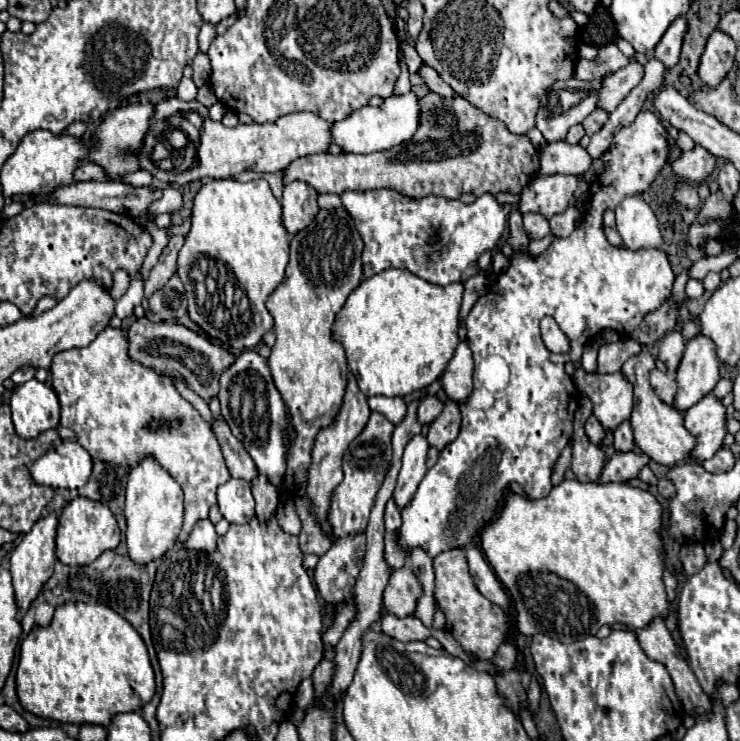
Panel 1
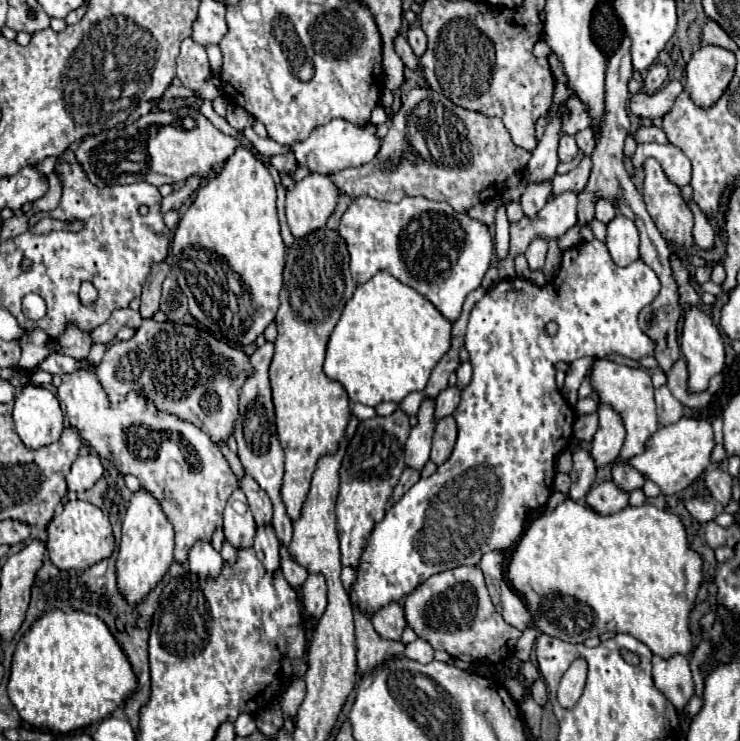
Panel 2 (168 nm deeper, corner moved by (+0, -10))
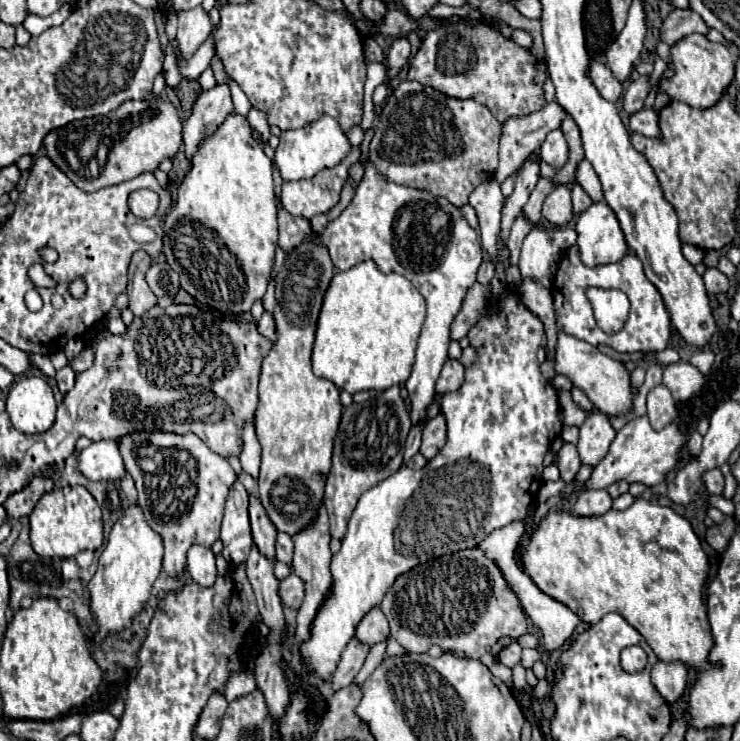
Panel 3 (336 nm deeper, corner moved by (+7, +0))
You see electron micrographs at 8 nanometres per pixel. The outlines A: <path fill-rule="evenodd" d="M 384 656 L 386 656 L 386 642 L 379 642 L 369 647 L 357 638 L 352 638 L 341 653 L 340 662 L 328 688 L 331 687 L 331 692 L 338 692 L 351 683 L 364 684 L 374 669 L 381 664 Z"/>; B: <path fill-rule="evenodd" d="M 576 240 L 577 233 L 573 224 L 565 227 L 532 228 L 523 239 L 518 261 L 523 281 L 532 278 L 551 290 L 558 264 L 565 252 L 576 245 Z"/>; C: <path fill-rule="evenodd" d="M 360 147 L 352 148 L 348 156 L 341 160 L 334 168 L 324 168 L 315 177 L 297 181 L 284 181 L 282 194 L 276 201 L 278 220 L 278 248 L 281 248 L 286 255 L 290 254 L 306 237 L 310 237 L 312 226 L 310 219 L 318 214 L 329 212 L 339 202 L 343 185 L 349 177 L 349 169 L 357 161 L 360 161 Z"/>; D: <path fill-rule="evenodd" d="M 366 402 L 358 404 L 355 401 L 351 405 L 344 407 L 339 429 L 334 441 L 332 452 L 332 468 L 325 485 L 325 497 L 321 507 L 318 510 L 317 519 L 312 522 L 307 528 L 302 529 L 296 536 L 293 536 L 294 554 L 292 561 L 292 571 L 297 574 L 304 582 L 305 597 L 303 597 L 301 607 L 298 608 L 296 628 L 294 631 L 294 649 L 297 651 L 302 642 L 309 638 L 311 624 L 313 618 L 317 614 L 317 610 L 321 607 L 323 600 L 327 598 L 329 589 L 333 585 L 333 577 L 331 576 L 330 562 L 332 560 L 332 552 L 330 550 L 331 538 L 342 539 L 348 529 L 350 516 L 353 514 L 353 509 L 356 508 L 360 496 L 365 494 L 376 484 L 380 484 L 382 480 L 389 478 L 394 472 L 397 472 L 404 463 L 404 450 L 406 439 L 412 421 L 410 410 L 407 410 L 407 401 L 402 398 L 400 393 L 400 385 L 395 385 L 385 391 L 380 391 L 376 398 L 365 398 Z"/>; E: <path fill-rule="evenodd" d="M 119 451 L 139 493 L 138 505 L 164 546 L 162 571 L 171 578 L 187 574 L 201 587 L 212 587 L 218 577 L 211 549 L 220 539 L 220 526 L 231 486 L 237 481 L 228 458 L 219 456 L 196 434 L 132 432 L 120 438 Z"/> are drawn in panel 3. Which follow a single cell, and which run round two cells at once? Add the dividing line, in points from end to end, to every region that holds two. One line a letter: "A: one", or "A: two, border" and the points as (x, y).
A: two, border (370, 647), (360, 669), (352, 680), (353, 682)
B: one
C: two, border (278, 199), (280, 204), (292, 215), (301, 215), (309, 219)
D: two, border (322, 505), (327, 514), (329, 522), (328, 532), (331, 537)
E: two, border (209, 549), (204, 545), (195, 543), (187, 551), (185, 556), (185, 570), (187, 573)

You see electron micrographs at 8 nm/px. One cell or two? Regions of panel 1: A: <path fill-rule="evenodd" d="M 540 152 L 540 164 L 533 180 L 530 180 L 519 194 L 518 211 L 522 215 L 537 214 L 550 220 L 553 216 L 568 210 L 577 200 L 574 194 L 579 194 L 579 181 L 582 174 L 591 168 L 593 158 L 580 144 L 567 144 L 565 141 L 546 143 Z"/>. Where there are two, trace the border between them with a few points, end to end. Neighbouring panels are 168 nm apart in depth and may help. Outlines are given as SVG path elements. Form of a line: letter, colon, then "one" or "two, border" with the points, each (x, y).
A: two, border (534, 177), (551, 175), (553, 173), (568, 173), (579, 178)

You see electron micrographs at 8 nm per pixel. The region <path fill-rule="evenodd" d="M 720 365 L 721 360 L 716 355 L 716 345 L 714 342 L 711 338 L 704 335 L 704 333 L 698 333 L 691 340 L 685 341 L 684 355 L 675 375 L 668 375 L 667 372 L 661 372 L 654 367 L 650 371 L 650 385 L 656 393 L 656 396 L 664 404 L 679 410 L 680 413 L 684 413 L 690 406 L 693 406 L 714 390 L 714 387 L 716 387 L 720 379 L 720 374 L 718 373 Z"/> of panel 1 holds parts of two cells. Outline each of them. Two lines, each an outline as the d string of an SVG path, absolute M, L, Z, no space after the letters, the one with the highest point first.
M704 333L685 341L684 355L674 375L677 394L673 408L684 413L710 394L720 379L720 365L716 345Z
M654 367L654 369L650 371L649 380L656 396L658 396L664 404L673 407L677 394L675 377L673 375L668 375L667 372L661 372Z

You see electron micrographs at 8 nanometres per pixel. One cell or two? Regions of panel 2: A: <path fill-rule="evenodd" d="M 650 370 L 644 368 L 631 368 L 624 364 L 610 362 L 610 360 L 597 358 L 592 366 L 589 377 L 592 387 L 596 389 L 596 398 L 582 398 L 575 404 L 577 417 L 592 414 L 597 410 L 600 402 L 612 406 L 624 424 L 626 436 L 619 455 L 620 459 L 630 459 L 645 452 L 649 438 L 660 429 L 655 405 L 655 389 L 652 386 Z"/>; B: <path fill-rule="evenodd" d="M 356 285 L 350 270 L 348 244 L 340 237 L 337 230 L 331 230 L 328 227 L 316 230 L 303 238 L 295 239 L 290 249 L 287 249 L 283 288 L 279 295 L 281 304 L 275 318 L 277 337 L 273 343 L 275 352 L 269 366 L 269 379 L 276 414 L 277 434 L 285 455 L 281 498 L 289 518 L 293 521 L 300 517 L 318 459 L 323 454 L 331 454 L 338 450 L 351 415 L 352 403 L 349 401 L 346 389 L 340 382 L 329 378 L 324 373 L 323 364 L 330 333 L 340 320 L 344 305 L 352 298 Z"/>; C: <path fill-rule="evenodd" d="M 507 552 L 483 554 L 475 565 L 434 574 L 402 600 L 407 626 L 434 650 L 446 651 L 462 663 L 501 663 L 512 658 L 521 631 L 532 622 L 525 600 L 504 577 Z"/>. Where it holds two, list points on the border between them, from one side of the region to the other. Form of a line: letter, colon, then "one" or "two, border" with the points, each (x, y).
A: one
B: one
C: two, border (477, 565), (483, 576), (493, 606), (508, 623), (521, 630)

